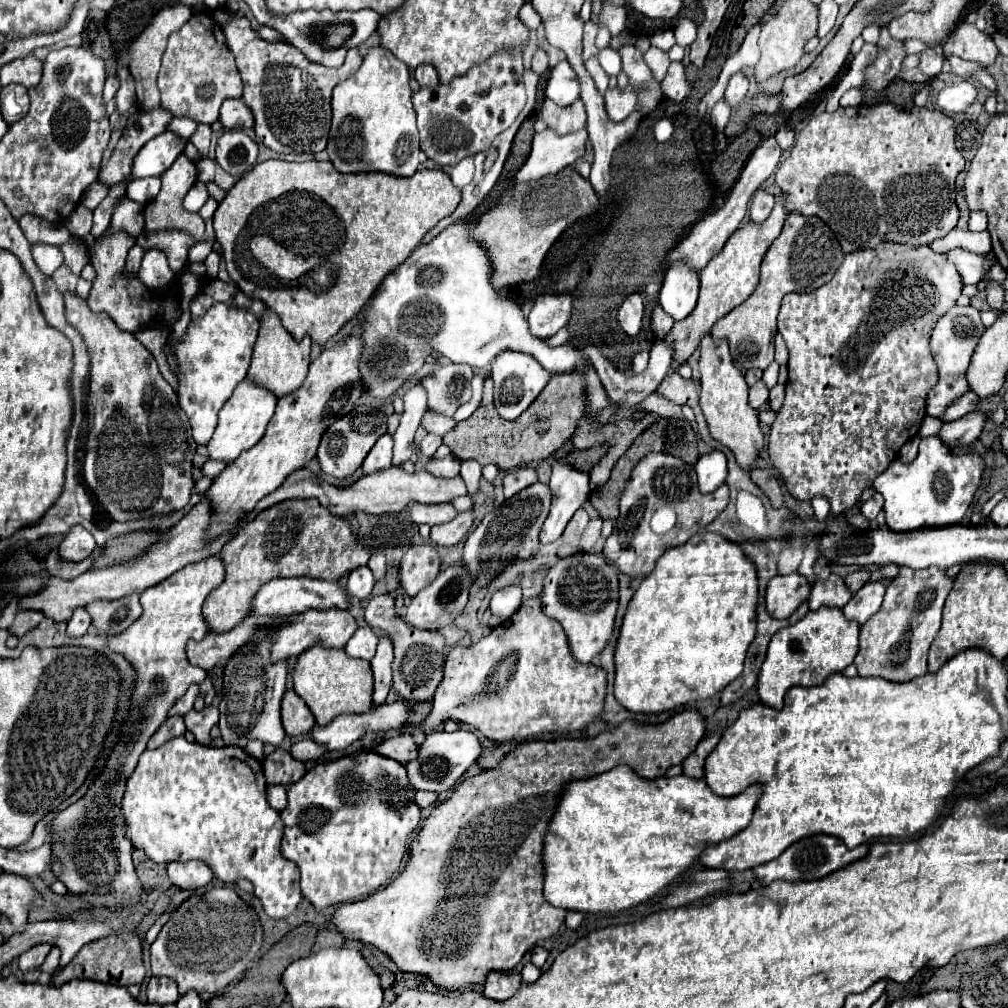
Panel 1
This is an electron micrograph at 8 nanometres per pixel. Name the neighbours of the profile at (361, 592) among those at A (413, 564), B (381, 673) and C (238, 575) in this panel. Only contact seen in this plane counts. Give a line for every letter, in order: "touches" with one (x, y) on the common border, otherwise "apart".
A: apart
B: apart
C: touches (358, 567)

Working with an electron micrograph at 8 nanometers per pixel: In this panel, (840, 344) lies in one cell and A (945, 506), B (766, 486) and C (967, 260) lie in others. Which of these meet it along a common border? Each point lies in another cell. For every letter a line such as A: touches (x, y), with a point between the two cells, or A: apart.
A: touches (881, 472)
B: touches (777, 476)
C: touches (956, 268)

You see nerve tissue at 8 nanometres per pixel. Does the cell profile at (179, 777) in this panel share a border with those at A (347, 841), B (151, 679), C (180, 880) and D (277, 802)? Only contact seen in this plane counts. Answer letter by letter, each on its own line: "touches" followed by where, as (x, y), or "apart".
A: touches (287, 858)
B: touches (123, 798)
C: touches (195, 859)
D: touches (269, 803)

